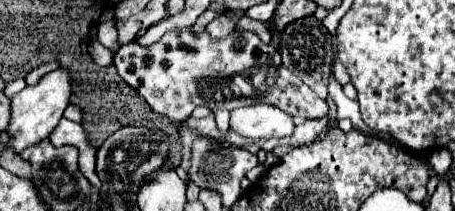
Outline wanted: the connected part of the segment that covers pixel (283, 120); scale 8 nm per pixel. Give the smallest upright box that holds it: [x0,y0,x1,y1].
[230,103,294,139]

